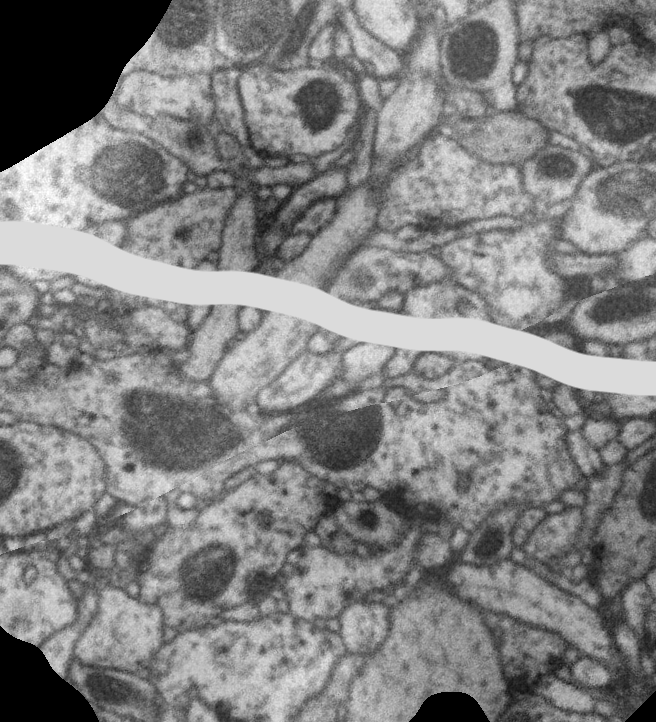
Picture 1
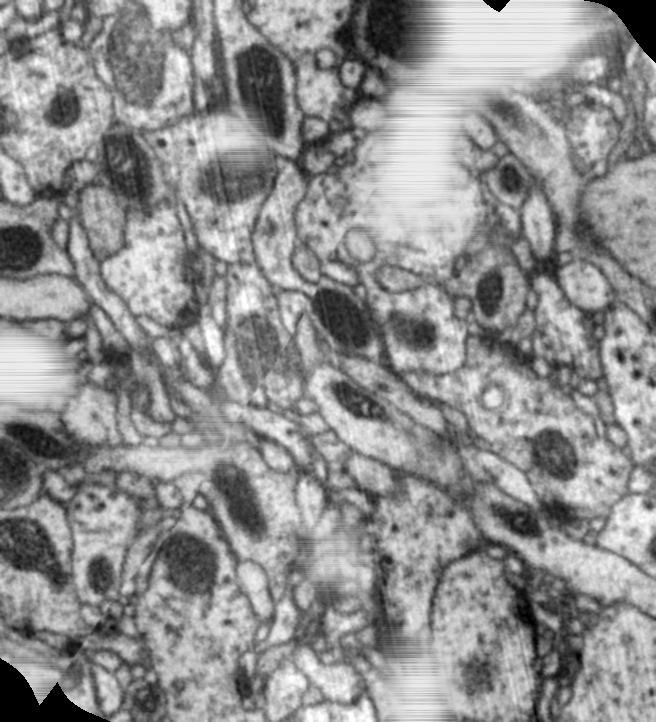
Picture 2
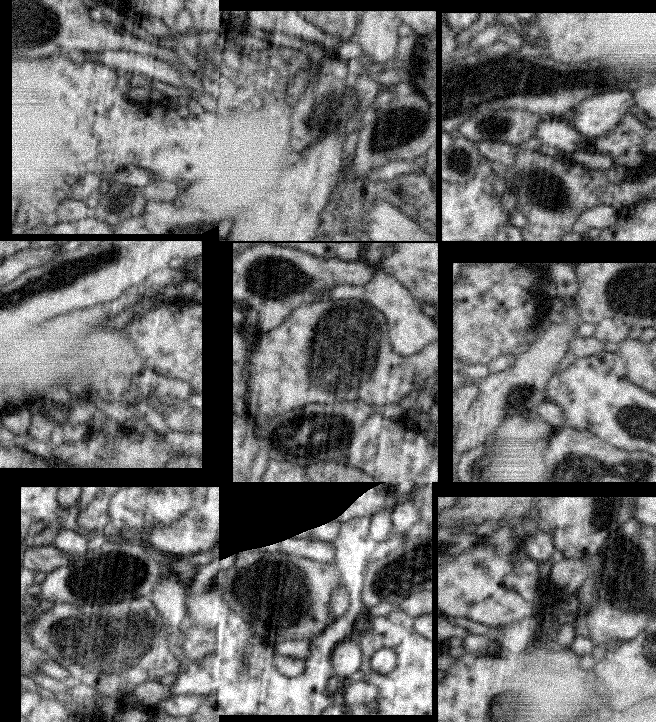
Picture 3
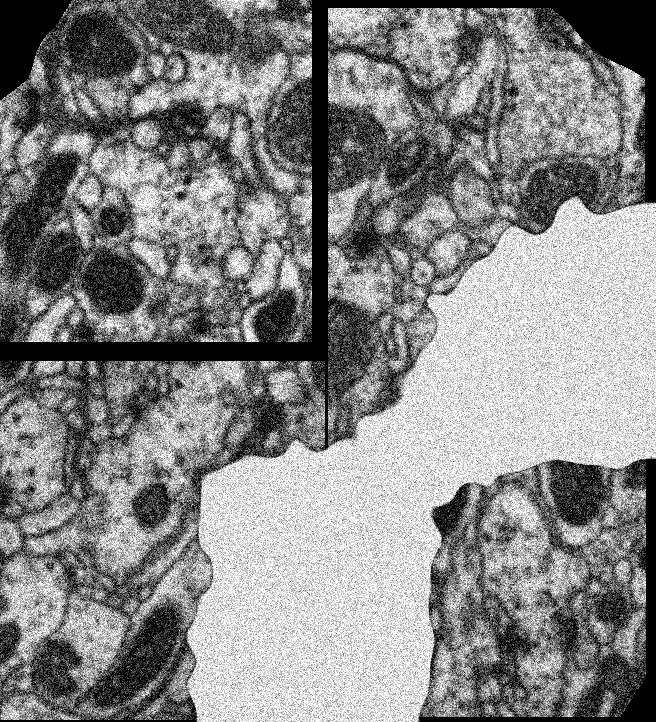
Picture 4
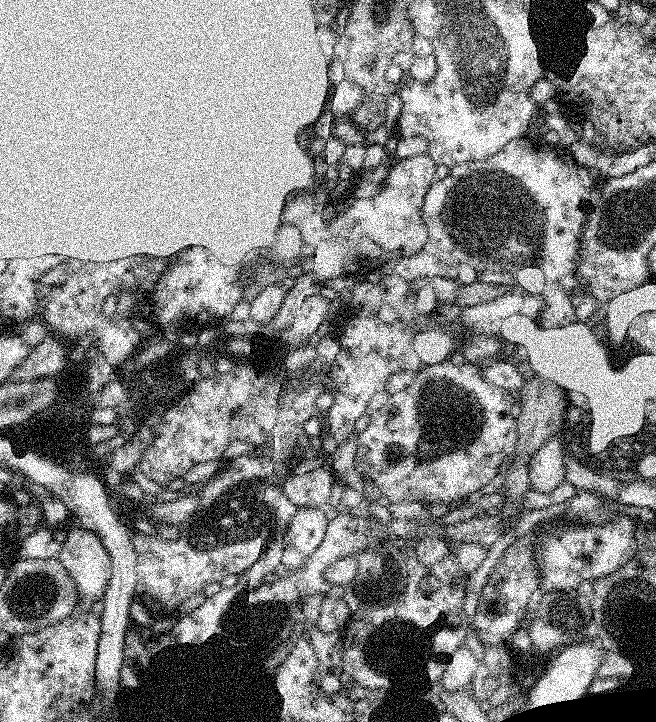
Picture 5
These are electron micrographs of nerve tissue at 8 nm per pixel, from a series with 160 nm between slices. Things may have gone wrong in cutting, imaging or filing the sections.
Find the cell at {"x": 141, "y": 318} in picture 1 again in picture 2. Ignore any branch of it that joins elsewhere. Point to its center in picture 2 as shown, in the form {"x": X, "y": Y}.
{"x": 312, "y": 495}

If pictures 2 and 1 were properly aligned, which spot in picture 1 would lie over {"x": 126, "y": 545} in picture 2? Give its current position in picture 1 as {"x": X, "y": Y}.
{"x": 168, "y": 135}

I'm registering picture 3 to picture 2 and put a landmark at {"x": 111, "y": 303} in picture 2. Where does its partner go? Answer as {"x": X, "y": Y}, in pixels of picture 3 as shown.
{"x": 387, "y": 43}

